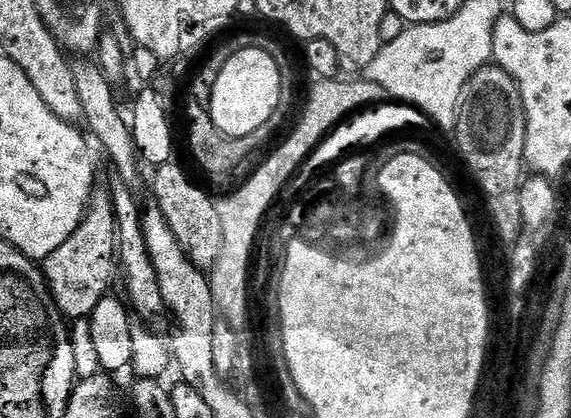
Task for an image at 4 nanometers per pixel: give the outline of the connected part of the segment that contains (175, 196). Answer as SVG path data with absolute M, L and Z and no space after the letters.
M164 163L153 172L154 201L166 217L178 245L182 245L187 259L198 270L208 273L215 267L222 253L222 221L216 207L217 202L190 179L178 163Z

